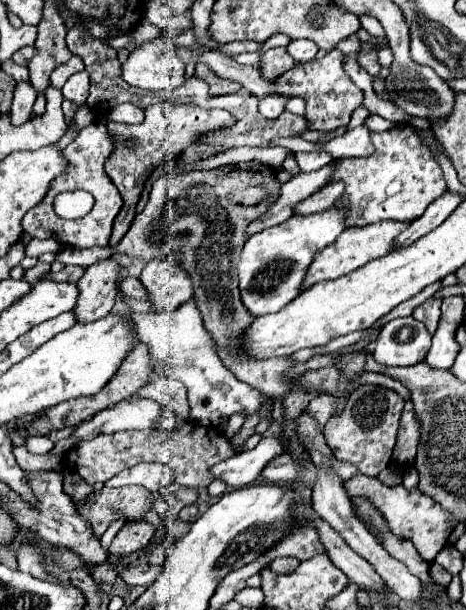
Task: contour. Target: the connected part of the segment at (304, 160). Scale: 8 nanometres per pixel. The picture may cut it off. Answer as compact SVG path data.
M317 151L317 153L295 153L295 161L299 163L299 169L303 173L309 173L309 171L315 171L315 169L321 169L323 165L327 165L333 157L325 151Z

